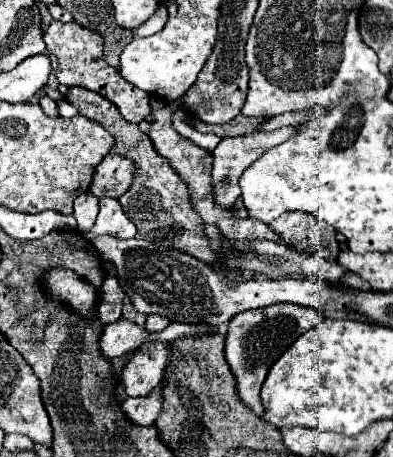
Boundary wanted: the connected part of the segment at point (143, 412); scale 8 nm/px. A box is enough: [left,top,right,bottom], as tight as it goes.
[123,378,167,426]

